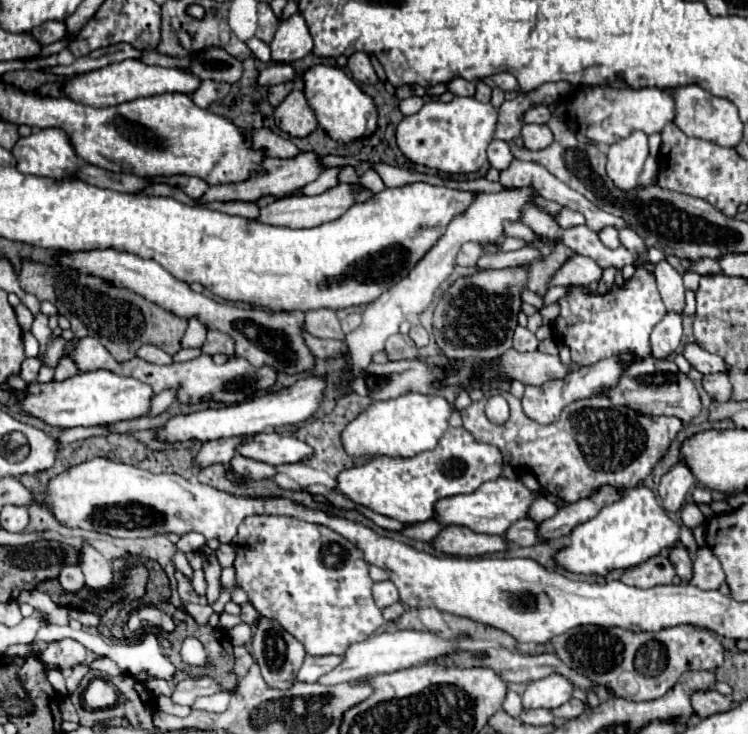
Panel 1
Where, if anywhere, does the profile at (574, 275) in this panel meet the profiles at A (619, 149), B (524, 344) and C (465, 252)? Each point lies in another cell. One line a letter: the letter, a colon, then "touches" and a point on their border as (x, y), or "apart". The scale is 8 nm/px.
A: apart
B: apart
C: apart

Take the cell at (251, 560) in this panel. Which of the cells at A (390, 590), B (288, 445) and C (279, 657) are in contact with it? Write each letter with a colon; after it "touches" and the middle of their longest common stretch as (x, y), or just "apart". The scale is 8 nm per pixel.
A: touches (373, 599)
B: apart
C: touches (287, 631)

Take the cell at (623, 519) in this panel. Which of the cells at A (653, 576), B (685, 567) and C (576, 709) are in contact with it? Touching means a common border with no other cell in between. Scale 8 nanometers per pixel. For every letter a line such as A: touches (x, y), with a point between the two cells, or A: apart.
A: touches (640, 563)
B: touches (673, 547)
C: apart

